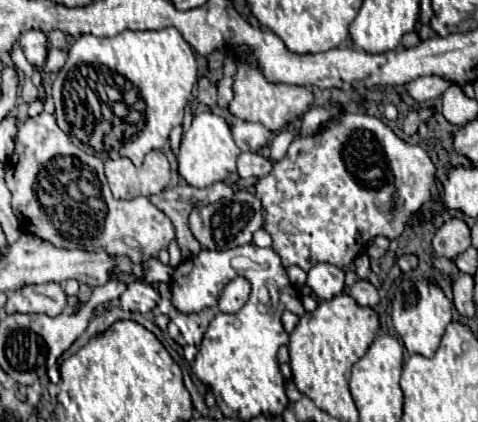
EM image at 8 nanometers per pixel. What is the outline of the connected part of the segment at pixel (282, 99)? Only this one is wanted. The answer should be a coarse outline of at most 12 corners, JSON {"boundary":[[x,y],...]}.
{"boundary":[[239,62],[229,112],[285,128],[313,106],[305,86],[273,84]]}

